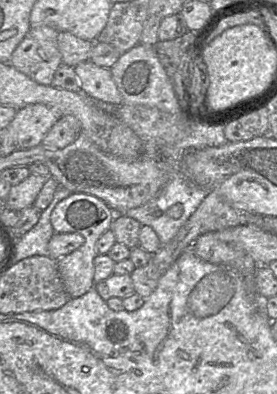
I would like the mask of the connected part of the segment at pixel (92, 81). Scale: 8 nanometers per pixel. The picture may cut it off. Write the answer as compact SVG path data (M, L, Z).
M91 61L74 67L80 83L80 91L93 101L122 104L122 96L109 68L100 67Z

